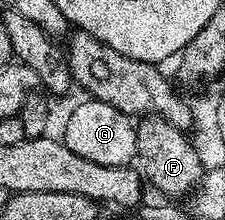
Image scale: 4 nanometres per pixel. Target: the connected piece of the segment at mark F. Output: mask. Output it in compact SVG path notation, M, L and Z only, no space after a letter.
M143 116L135 125L137 132L135 162L142 177L148 183L150 181L157 191L167 195L164 197L177 200L179 196L190 195L201 183L205 173L205 165L203 166L200 154L191 144L190 137L175 126L171 126L171 122L167 122L162 116Z

